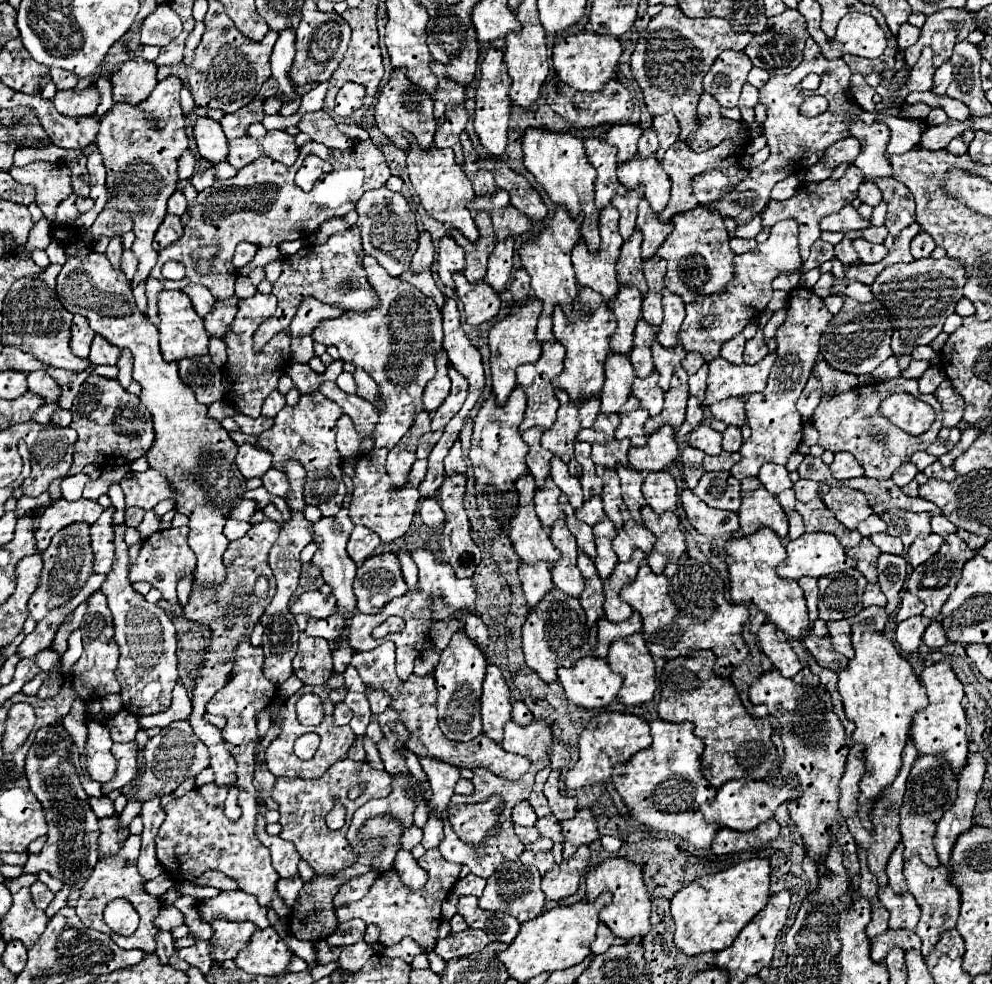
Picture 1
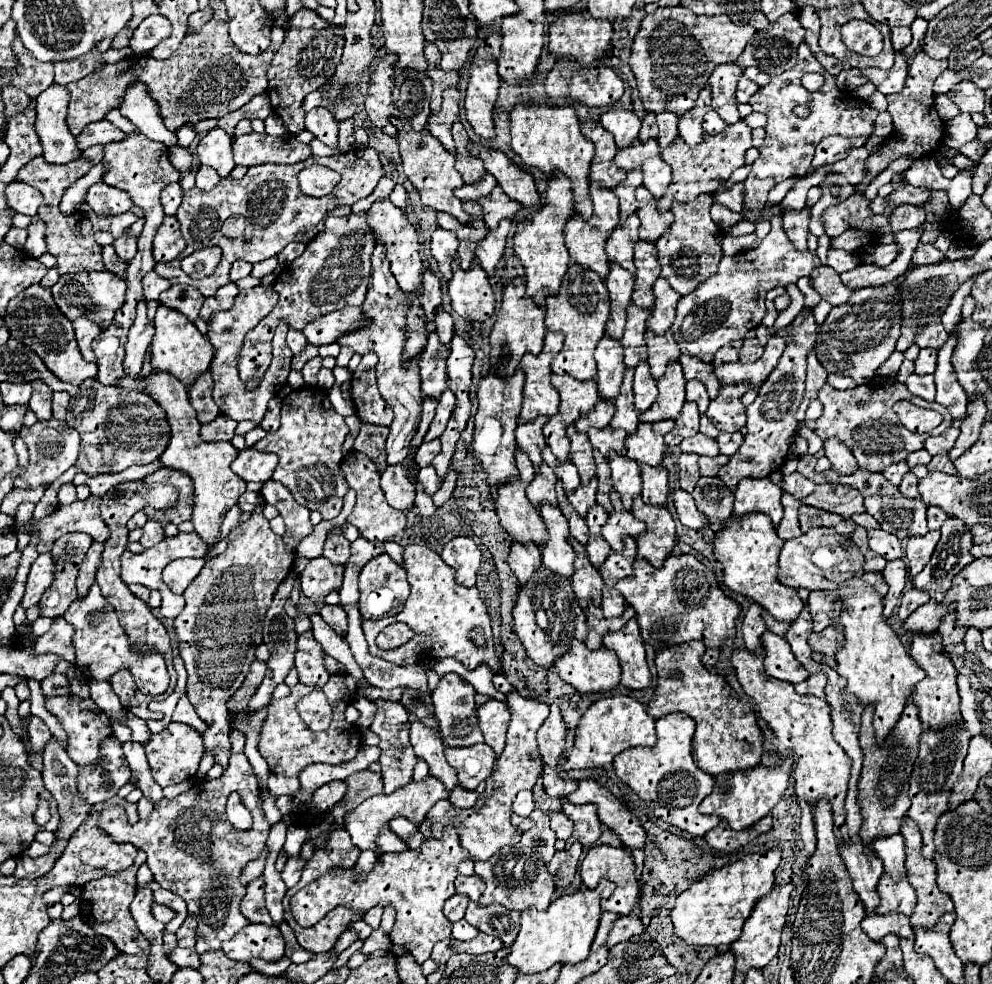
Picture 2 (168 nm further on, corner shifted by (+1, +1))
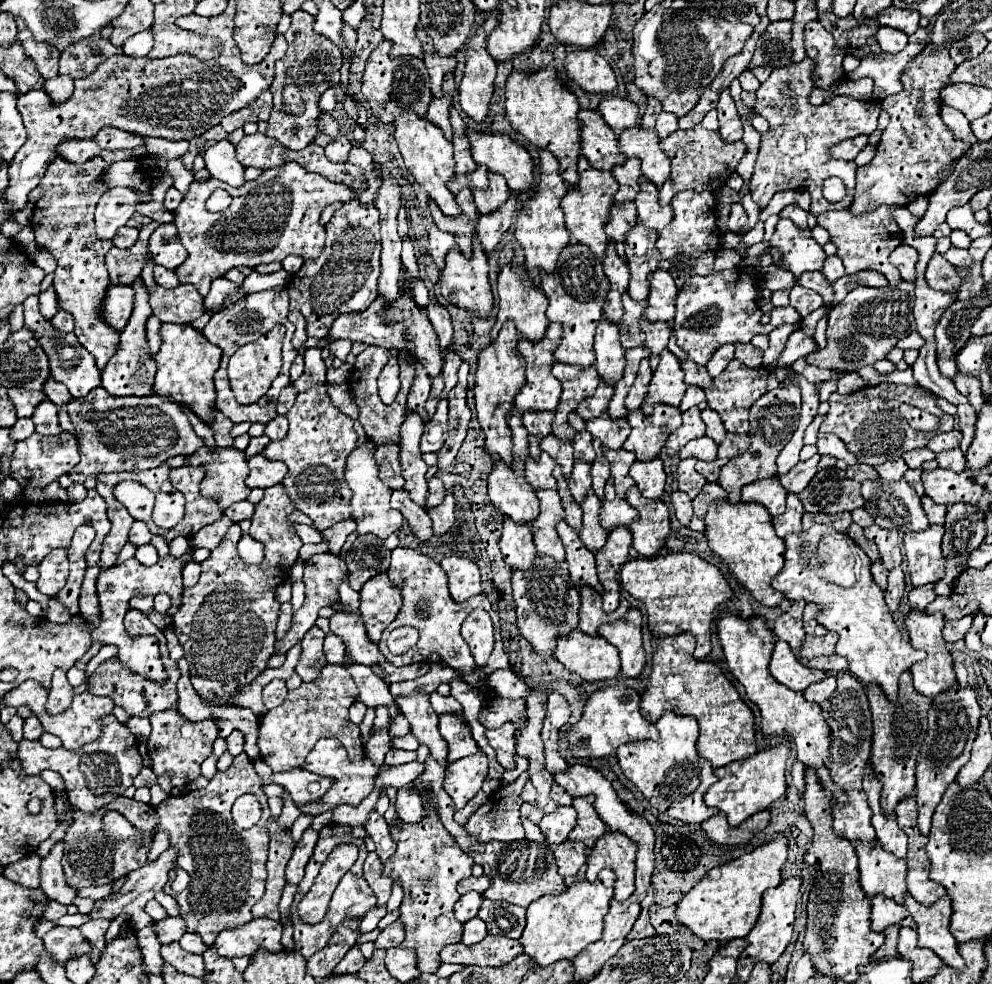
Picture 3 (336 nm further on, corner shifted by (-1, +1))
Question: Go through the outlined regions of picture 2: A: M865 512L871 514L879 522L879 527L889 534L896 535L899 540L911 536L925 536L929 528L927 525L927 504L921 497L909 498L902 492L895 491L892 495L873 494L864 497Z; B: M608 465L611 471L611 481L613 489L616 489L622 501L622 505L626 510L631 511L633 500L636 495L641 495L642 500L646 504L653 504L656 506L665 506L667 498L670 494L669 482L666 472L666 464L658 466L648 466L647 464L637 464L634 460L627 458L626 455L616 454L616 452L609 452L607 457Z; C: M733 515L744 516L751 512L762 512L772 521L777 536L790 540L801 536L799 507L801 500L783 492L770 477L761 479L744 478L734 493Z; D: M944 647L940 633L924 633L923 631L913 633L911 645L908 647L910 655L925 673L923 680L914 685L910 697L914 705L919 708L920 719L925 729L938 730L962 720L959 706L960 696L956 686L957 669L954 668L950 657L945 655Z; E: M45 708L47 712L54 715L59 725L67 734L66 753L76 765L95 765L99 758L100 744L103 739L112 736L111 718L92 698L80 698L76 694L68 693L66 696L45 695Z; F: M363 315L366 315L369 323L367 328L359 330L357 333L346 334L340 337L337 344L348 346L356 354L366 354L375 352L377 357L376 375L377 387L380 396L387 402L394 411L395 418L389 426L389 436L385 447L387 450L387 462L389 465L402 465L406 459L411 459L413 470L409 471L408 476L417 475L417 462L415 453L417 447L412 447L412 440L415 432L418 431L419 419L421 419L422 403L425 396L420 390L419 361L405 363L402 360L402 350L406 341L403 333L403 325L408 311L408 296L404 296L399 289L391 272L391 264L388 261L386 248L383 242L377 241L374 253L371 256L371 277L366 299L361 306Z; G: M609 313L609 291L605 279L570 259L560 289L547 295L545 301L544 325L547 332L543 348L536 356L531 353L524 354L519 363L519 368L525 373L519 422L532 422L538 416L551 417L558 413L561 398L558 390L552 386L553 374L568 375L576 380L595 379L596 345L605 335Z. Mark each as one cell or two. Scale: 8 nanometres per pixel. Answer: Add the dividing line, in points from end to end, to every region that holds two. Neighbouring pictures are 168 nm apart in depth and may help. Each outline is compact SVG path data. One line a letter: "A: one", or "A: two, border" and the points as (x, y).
A: one
B: two, border (639, 465), (640, 480), (641, 494)
C: two, border (783, 492), (780, 497), (782, 516), (775, 527)
D: one
E: one
F: one
G: two, border (547, 331), (560, 331), (564, 337), (561, 348), (550, 362), (550, 368), (553, 373)

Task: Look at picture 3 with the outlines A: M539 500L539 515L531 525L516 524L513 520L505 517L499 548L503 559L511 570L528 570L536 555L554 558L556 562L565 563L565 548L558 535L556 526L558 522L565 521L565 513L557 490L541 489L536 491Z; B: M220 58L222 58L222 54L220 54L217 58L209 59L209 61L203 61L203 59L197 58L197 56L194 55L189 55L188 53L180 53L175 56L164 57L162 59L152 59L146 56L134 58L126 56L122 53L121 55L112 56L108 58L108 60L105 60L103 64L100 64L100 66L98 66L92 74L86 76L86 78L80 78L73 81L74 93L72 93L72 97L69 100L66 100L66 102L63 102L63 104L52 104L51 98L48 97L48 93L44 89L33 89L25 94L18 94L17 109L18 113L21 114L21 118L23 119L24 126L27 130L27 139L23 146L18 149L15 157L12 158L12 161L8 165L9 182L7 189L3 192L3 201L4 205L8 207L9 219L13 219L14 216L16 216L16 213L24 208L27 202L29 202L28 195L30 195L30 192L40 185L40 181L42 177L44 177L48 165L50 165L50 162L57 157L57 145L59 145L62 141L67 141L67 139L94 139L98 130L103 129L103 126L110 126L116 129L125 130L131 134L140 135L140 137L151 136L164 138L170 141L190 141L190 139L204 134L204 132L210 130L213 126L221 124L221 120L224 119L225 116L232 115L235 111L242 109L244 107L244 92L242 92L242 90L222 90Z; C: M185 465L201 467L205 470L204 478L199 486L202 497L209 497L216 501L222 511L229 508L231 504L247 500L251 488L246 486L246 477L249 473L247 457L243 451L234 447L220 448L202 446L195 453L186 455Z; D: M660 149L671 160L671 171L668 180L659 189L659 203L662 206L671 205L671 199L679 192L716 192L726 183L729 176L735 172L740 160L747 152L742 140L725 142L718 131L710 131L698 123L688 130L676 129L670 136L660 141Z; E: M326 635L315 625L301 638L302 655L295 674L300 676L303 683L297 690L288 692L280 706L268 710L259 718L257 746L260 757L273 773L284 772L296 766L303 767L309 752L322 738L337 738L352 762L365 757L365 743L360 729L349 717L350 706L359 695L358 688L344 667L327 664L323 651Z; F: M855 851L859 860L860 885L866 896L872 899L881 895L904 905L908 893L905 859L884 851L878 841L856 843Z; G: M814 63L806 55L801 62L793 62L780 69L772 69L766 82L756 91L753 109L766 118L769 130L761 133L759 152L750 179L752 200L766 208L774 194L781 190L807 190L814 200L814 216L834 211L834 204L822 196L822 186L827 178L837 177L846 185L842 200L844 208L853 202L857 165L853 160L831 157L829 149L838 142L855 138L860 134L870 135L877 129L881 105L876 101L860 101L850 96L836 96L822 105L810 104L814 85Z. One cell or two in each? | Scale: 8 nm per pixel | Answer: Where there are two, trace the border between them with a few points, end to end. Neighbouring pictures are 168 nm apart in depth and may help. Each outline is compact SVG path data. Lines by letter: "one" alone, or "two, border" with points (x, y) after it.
A: two, border (530, 526), (533, 540), (537, 554)
B: one
C: one
D: one
E: two, border (327, 664), (314, 681), (303, 683)
F: one
G: one

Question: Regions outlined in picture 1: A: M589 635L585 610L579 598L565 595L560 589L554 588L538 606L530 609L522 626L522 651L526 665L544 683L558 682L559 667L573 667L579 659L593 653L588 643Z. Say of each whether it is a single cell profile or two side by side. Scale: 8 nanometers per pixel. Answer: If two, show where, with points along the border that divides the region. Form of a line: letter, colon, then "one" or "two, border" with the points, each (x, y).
A: one

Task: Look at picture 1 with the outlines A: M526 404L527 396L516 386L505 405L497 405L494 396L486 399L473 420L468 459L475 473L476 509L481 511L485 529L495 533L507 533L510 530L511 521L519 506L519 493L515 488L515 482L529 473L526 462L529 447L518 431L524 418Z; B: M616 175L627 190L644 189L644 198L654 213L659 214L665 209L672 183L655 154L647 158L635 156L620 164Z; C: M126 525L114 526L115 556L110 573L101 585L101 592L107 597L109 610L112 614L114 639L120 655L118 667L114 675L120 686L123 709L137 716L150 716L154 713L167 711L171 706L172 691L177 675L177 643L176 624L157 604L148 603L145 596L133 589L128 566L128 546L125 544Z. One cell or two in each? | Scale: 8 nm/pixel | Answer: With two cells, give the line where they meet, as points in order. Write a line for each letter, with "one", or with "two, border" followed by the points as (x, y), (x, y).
A: one
B: one
C: one

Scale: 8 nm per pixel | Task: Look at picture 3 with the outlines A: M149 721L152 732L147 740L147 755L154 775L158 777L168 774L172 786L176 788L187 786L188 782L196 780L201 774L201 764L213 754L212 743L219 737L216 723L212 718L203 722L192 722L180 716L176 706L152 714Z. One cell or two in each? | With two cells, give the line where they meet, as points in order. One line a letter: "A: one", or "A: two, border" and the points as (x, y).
A: one

